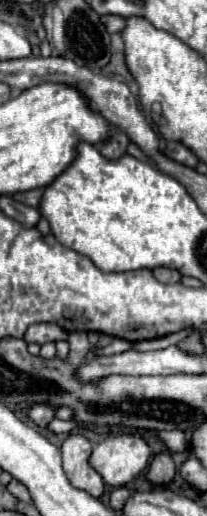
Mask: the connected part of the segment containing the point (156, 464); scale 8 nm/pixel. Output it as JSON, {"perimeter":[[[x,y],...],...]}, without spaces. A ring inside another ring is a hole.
{"perimeter":[[[168,452],[156,454],[146,470],[146,478],[154,486],[168,486],[174,480],[174,476],[176,476],[176,466]]]}

